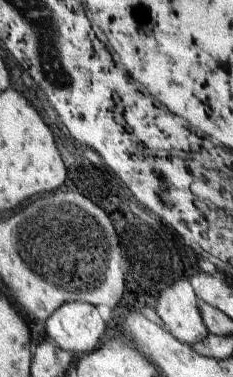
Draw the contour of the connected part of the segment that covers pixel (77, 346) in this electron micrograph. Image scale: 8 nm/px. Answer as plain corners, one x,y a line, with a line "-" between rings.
81,301
63,303
45,320
48,339
73,354
95,351
106,328
97,306

